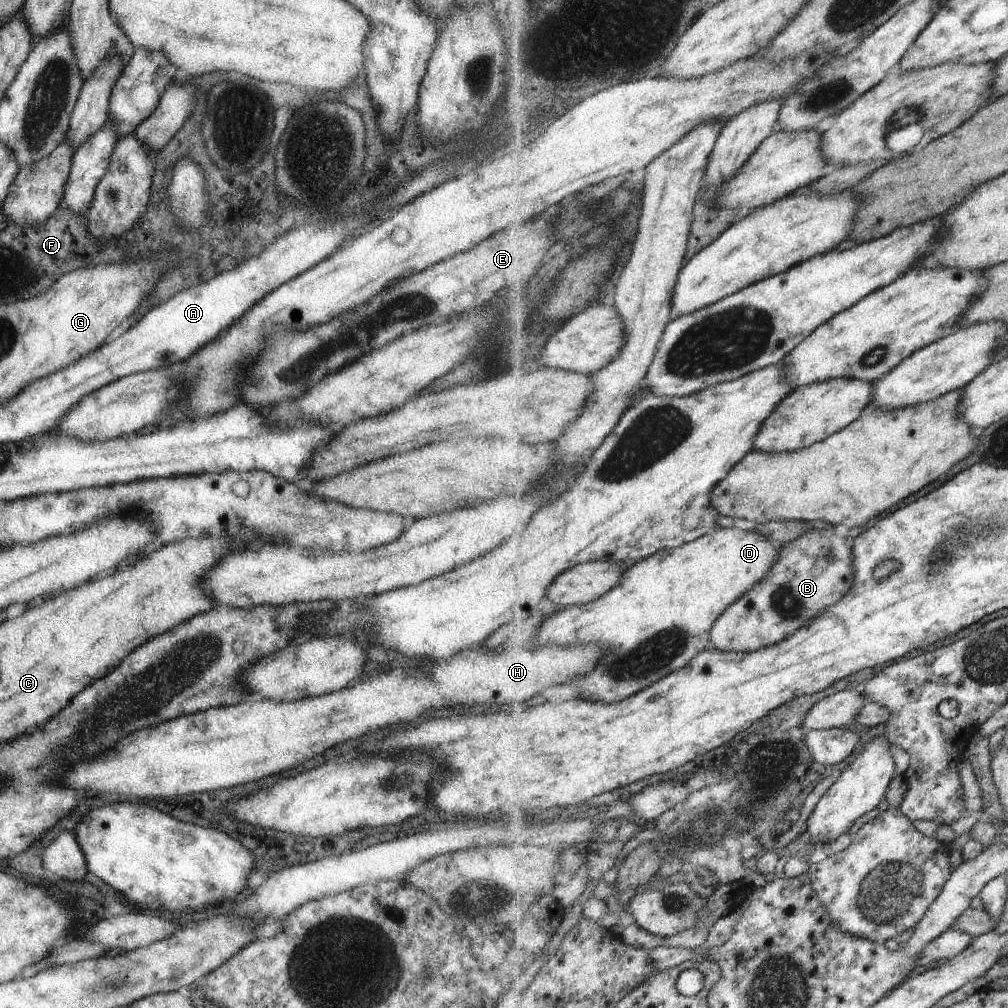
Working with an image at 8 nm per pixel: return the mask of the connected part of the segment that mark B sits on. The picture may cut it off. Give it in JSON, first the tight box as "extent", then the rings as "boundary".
{"extent":[711,522,854,652],"boundary":[[[815,522],[807,534],[789,544],[781,545],[778,561],[768,577],[758,582],[715,622],[711,631],[711,647],[720,651],[755,652],[790,637],[797,629],[807,624],[810,618],[839,602],[850,591],[854,579],[851,544],[852,541],[835,534],[831,525]]]}

